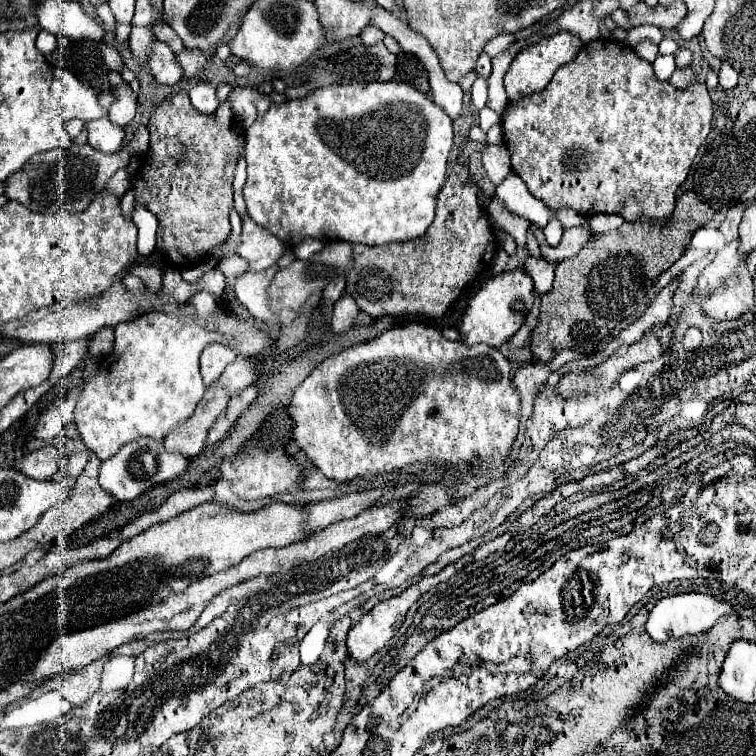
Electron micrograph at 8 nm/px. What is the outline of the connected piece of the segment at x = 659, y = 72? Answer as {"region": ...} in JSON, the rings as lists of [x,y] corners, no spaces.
{"region":[[[659,55],[657,61],[653,63],[653,71],[657,75],[657,79],[663,79],[667,81],[673,71],[675,71],[675,61],[673,61],[673,55]]]}

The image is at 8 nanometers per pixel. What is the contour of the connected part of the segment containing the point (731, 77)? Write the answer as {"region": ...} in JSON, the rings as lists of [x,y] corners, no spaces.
{"region":[[[723,63],[719,71],[719,85],[729,91],[729,89],[735,89],[737,83],[739,83],[739,73],[733,67],[729,67],[729,63]]]}

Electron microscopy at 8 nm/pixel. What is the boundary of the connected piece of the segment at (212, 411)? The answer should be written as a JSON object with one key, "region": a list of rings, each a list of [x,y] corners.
{"region":[[[221,383],[207,387],[205,399],[201,399],[195,413],[165,437],[165,449],[181,451],[187,457],[197,457],[203,451],[209,427],[215,423],[217,415],[227,407],[227,403],[229,393]]]}

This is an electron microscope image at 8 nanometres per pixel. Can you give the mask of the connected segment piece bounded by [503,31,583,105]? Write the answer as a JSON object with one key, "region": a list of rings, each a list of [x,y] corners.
{"region":[[[561,31],[561,33],[557,33],[557,35],[549,37],[549,39],[539,41],[539,43],[533,45],[533,47],[523,49],[523,51],[513,59],[509,71],[505,73],[505,79],[503,79],[509,103],[515,105],[515,103],[519,103],[521,99],[525,99],[525,97],[529,97],[529,95],[533,95],[533,93],[541,93],[541,91],[549,85],[549,79],[553,79],[555,71],[557,71],[561,65],[571,63],[571,61],[577,57],[577,53],[581,51],[581,47],[583,47],[583,41],[581,41],[579,37],[575,37],[575,35],[567,33],[567,31]]]}

